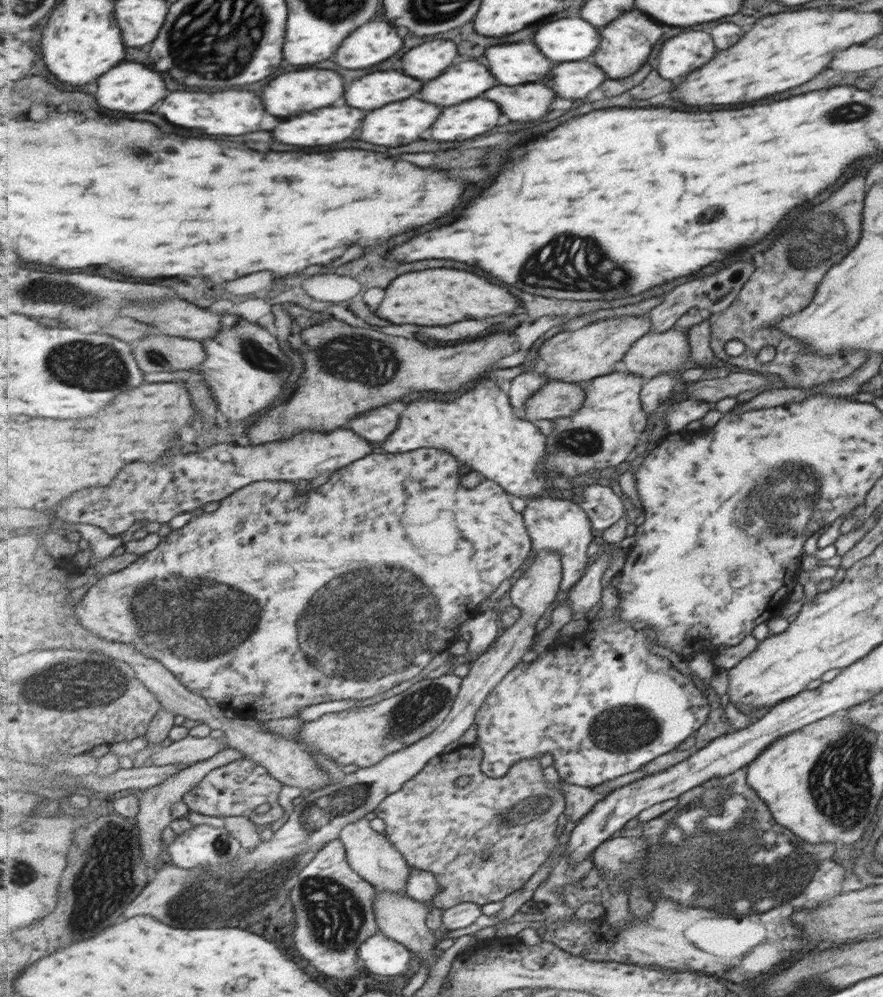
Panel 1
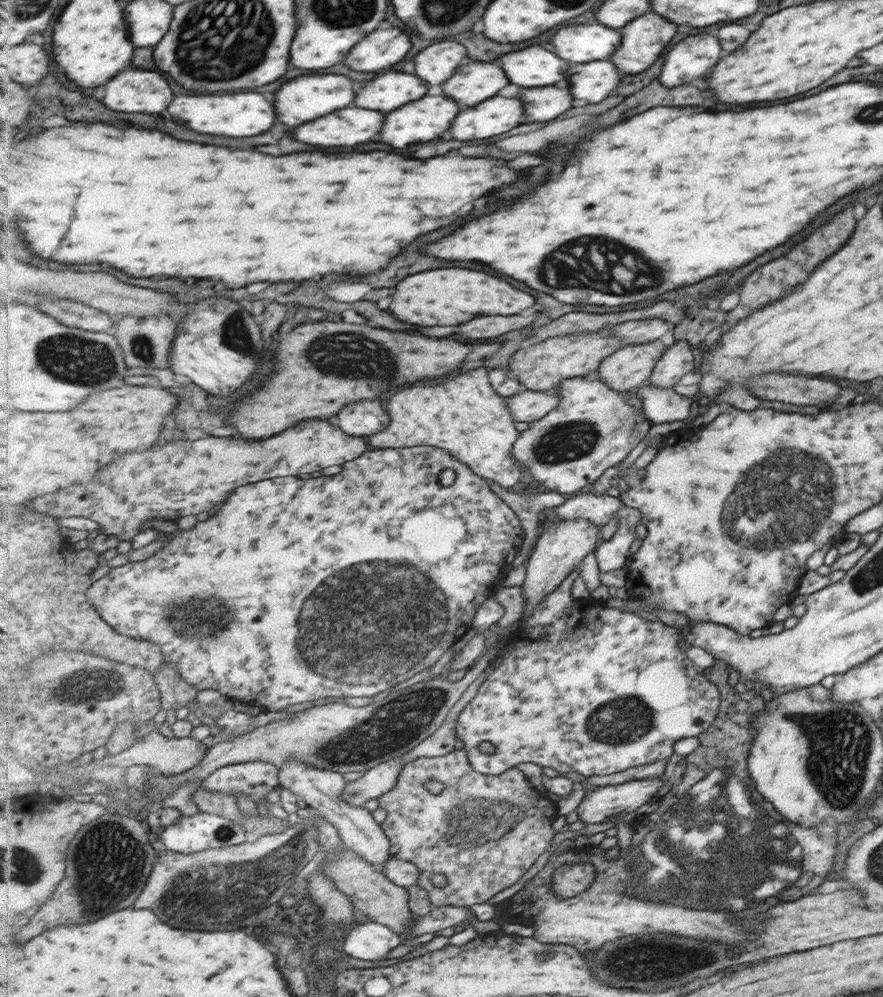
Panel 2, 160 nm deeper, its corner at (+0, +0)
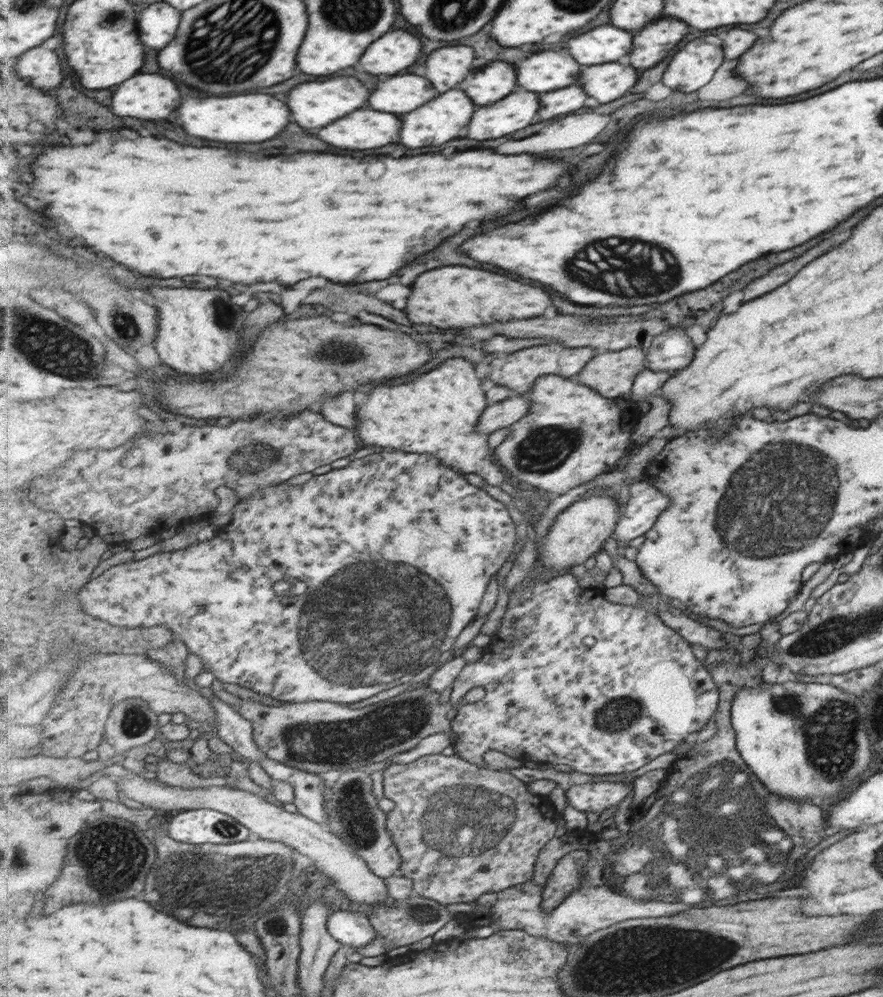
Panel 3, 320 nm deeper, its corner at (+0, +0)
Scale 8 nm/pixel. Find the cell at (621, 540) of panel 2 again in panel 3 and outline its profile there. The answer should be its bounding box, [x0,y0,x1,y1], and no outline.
[614,479,670,542]

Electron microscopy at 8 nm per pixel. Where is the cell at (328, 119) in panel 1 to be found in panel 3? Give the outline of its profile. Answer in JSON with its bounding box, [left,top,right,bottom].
[317,110,403,150]

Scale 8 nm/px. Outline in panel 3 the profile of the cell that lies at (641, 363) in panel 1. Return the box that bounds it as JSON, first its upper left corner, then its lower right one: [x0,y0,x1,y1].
[576,346,648,398]

